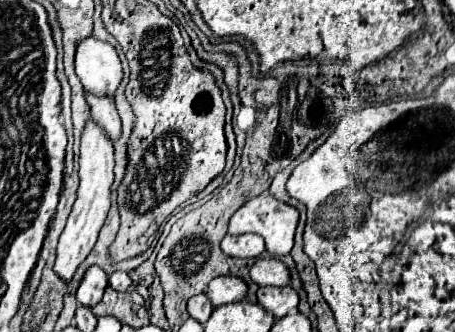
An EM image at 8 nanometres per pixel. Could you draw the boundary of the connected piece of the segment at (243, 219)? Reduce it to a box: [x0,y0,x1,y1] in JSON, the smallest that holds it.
[229,194,299,258]

